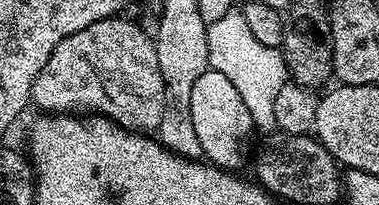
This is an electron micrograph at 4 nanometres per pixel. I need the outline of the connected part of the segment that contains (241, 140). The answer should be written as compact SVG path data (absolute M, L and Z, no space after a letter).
M210 71L207 78L195 82L195 90L191 90L191 118L195 122L195 134L199 137L201 156L217 168L241 170L237 168L243 167L249 156L255 129L251 110L247 110L231 78Z

